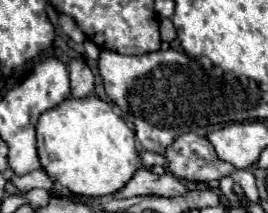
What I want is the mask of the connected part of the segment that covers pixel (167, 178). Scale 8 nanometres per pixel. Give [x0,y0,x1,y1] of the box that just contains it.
[114,169,188,197]

